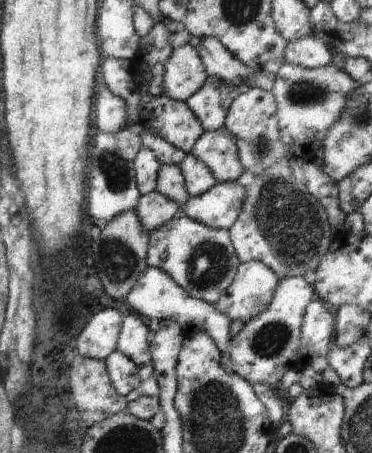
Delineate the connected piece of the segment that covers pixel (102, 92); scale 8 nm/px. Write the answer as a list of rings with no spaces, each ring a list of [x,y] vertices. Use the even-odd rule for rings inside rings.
[[[96,82],[94,122],[106,134],[116,134],[128,127],[126,122],[130,122],[126,102],[114,96],[104,82]]]

